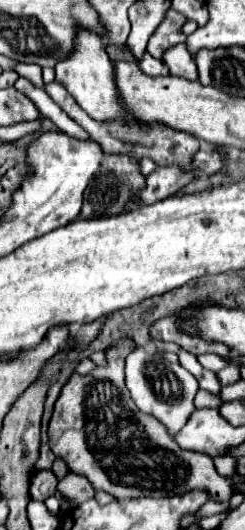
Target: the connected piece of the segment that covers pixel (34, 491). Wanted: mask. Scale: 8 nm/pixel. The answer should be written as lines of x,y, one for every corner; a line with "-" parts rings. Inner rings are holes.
35,470
29,480
29,494
35,500
45,500
47,496
51,496
55,492
57,484
59,484
59,480
51,470

